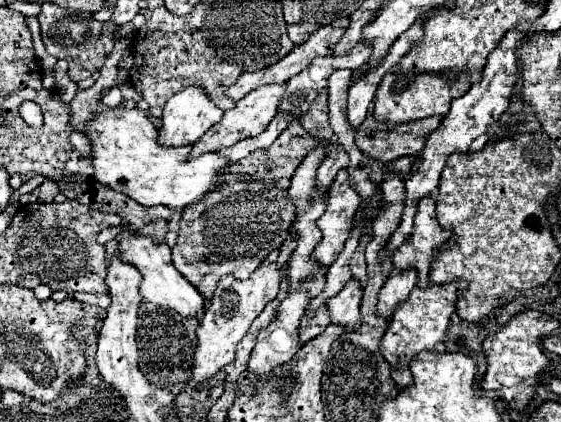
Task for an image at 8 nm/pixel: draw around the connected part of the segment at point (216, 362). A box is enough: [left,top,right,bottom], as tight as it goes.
[189,262,281,388]

